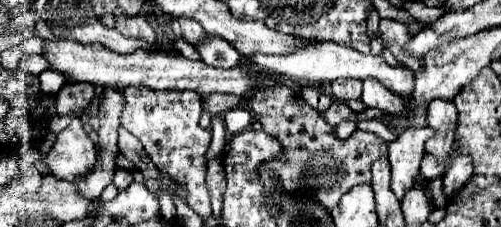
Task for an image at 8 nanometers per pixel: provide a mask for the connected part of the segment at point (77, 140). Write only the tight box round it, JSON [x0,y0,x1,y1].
[44,116,96,180]

